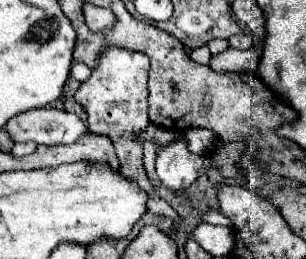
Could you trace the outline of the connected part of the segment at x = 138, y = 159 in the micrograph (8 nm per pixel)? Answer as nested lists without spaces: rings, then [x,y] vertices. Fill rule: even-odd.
[[[105,50],[99,66],[93,70],[93,74],[81,82],[79,90],[75,92],[75,102],[81,104],[87,112],[87,128],[97,134],[105,134],[113,140],[117,156],[121,158],[121,174],[125,174],[131,180],[137,180],[137,184],[149,192],[149,210],[161,216],[169,216],[173,222],[181,222],[179,214],[153,190],[147,174],[143,172],[143,142],[137,140],[137,134],[149,126],[147,118],[147,72],[149,72],[149,58],[137,52],[127,50]]]

